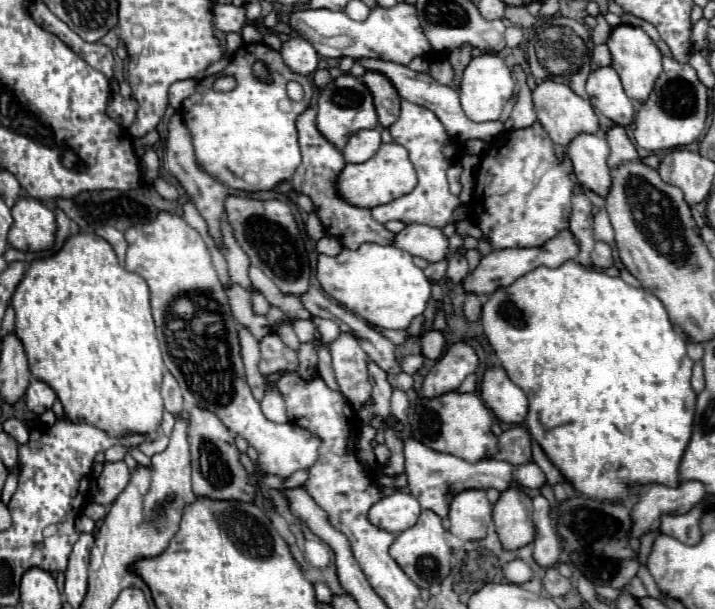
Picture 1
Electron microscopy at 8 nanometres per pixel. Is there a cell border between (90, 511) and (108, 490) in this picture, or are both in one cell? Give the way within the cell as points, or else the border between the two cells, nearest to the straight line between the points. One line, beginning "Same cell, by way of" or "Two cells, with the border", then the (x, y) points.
Two cells, with the border (92, 497), (95, 502), (98, 502), (99, 504), (104, 504), (106, 507), (108, 507)

